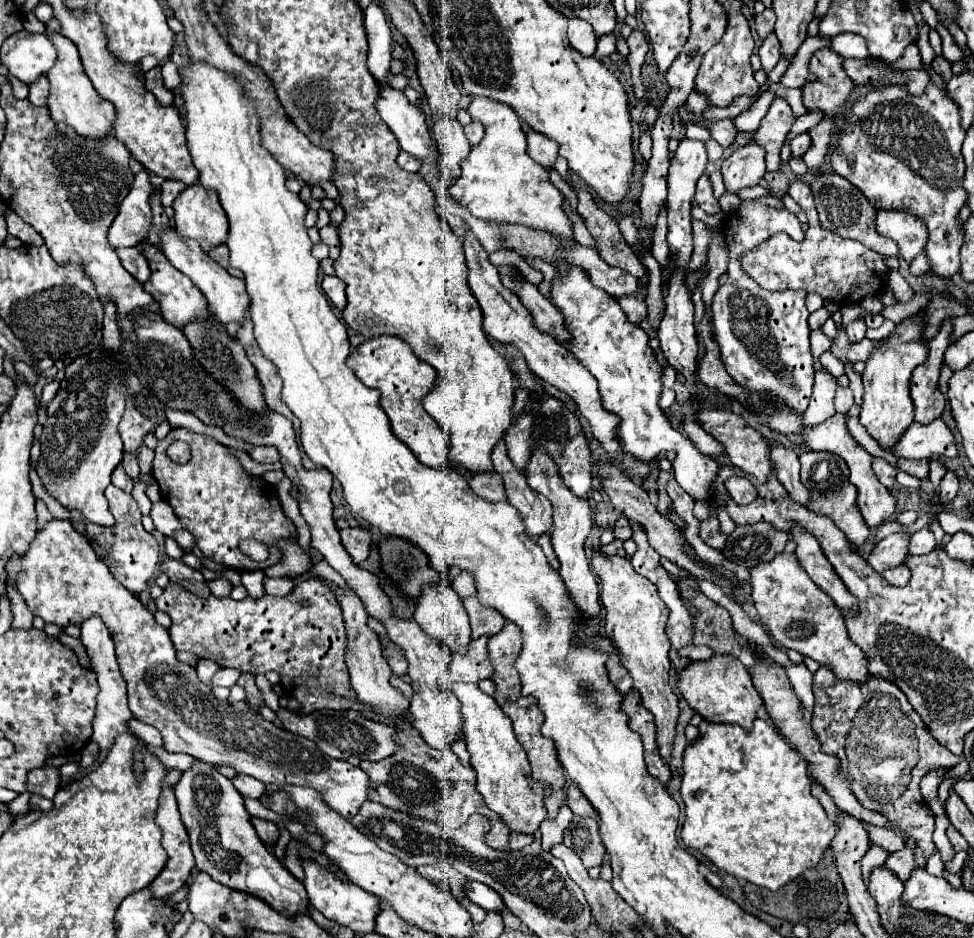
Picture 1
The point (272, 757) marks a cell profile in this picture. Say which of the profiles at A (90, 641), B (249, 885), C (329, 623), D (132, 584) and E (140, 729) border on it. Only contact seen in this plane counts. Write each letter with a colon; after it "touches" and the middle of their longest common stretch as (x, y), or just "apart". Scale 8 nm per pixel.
A: touches (115, 656)
B: touches (206, 762)
C: touches (172, 641)
D: touches (108, 567)
E: touches (153, 726)

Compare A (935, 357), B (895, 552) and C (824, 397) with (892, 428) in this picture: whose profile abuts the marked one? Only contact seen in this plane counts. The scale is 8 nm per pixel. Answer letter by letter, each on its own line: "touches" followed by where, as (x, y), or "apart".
A: touches (910, 380)
B: apart
C: apart

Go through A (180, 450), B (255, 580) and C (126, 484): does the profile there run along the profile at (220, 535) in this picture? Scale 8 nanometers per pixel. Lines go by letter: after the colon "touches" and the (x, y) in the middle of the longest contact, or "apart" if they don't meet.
A: touches (172, 458)
B: touches (252, 571)
C: apart

